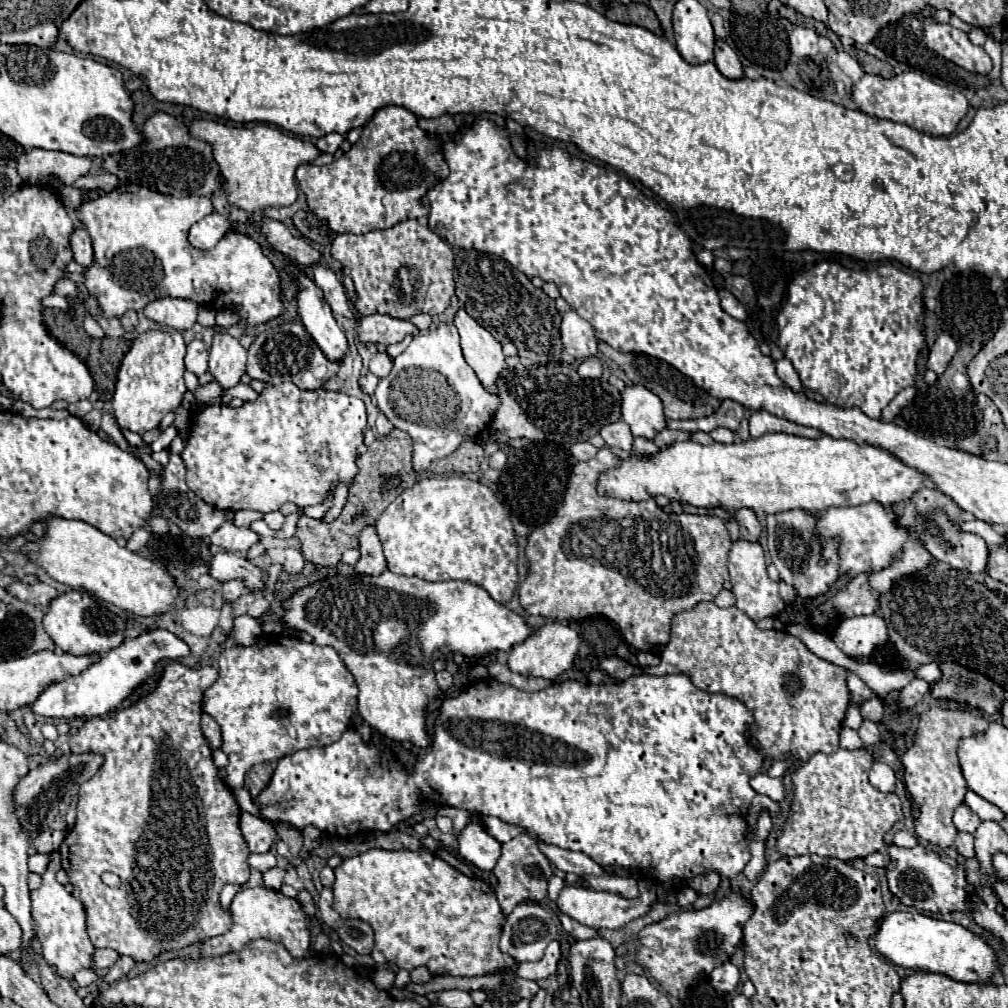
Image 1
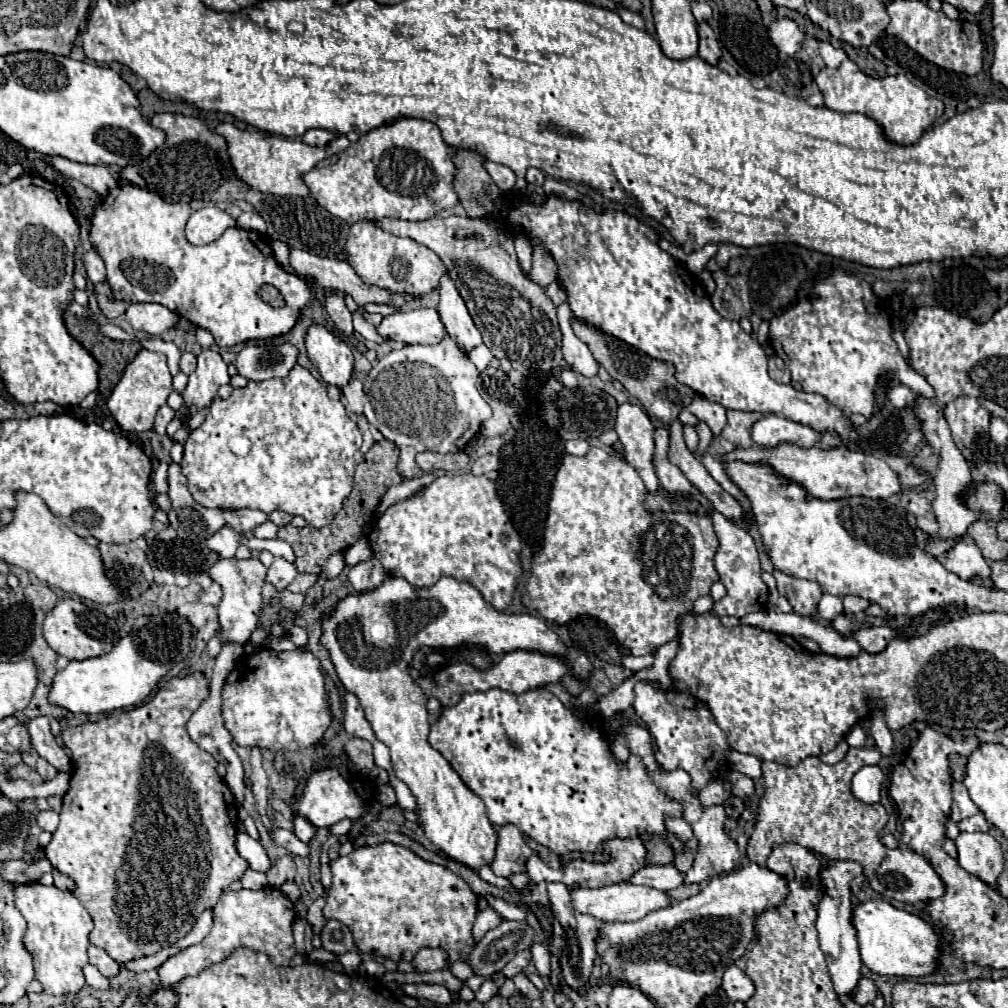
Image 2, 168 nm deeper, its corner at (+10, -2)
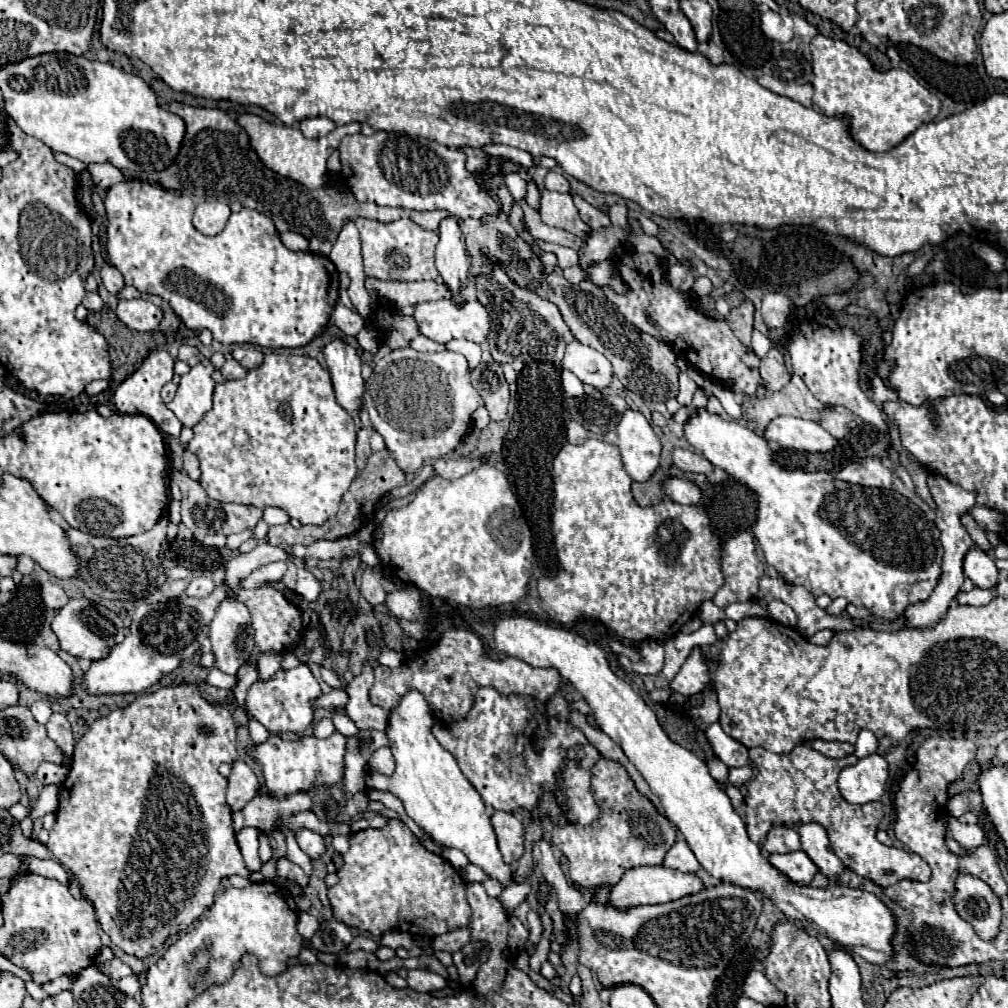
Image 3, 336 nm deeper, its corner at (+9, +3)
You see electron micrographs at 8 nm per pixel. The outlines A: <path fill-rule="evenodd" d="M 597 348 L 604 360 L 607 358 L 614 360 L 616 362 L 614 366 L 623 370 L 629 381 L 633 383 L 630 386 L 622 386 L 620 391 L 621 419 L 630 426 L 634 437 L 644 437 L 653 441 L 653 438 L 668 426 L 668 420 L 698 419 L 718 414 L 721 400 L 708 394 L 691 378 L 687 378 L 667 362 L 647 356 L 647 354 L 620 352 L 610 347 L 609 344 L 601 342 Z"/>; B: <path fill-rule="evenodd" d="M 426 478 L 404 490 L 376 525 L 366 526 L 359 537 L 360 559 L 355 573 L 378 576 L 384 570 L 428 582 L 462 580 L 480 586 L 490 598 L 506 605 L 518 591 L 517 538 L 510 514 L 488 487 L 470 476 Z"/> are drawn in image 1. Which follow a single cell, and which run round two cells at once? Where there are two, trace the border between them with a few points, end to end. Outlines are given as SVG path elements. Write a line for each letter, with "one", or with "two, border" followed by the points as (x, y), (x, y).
A: two, border (633, 383), (645, 385), (661, 401), (667, 420)
B: two, border (375, 525), (381, 547), (387, 568)

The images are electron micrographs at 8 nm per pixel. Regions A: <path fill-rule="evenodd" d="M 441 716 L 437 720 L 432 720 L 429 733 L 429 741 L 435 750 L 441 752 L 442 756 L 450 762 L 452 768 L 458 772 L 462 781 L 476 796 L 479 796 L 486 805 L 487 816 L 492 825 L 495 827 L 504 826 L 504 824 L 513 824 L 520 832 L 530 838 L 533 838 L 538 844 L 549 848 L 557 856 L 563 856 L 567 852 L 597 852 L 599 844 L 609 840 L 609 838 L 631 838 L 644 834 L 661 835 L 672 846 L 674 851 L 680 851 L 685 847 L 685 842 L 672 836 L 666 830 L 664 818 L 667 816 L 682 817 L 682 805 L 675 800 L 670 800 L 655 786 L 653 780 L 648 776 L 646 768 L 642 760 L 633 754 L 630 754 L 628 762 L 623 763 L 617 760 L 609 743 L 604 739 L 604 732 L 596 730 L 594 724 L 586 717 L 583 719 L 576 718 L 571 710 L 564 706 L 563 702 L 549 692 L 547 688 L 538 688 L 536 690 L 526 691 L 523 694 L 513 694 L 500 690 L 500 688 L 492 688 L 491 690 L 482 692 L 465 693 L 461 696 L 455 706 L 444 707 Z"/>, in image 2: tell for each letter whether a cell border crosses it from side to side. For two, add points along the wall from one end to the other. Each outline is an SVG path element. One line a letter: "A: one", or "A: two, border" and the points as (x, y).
A: one

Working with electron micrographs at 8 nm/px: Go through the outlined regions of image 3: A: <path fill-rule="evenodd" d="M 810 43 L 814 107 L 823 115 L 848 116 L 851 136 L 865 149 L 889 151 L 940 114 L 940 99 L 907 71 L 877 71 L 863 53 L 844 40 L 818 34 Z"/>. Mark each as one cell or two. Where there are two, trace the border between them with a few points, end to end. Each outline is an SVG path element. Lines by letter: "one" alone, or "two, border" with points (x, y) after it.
A: one

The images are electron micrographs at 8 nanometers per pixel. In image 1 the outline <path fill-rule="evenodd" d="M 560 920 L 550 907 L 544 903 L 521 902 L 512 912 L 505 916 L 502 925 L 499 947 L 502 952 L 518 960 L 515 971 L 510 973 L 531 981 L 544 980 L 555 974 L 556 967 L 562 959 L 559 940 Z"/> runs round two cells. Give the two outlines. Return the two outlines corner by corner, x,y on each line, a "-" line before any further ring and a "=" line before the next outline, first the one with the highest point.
533,901
518,903
512,912
505,916
499,941
500,950
518,960
518,963
538,961
542,959
550,942
560,940
561,935
558,931
560,923
557,914
544,903
533,903
=
553,940
548,944
542,959
538,961
521,962
510,973
531,981
544,980
555,974
556,967
562,955
559,940

